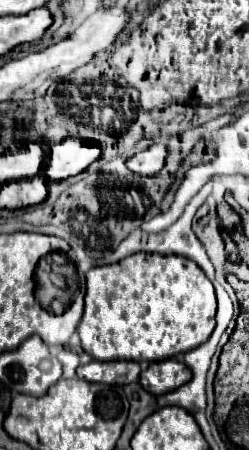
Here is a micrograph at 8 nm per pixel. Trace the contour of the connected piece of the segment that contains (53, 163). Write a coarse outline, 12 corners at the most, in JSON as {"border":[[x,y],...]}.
{"border":[[65,138],[51,146],[45,176],[83,172],[99,156],[97,142]]}

